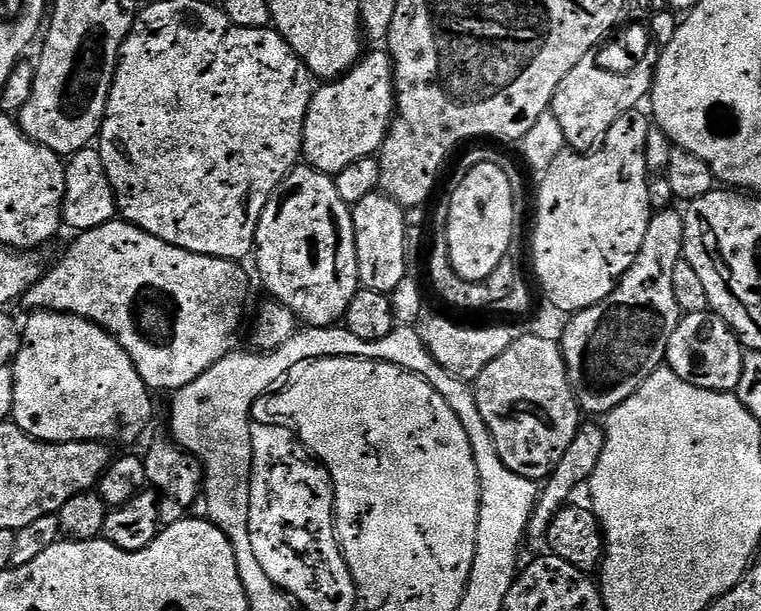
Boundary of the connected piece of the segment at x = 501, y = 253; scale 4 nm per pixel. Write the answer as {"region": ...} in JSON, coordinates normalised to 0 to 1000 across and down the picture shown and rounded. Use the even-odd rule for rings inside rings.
{"region":[[[625,268],[604,295],[604,303],[594,314],[589,327],[589,401],[591,426],[597,442],[614,458],[637,458],[654,442],[654,435],[669,417],[673,385],[678,380],[678,314],[673,309],[673,295],[652,268]]]}

